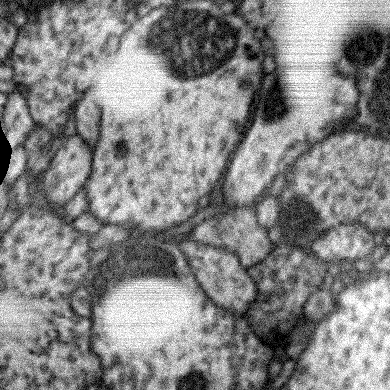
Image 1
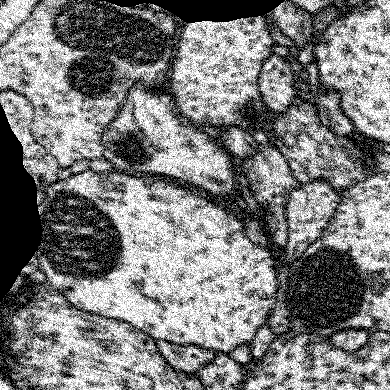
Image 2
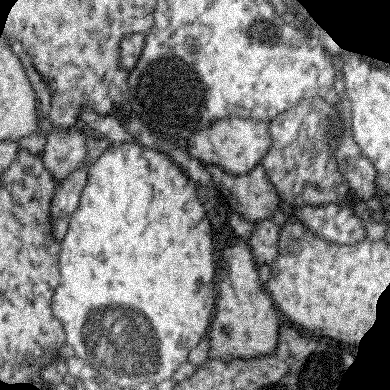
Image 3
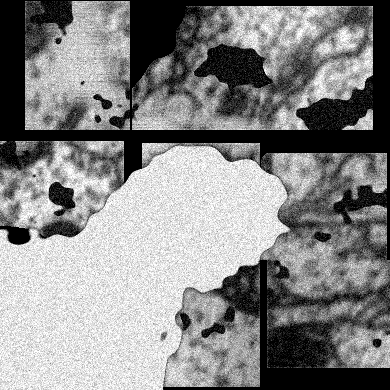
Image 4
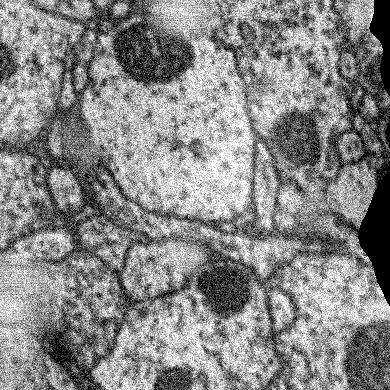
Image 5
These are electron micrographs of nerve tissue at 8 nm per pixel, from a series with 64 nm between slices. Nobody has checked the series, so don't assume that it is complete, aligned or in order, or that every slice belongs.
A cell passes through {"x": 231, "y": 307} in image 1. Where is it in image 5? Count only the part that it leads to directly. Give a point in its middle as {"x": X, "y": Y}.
{"x": 151, "y": 270}

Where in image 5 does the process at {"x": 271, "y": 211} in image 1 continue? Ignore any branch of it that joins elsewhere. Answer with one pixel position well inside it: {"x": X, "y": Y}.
{"x": 68, "y": 197}

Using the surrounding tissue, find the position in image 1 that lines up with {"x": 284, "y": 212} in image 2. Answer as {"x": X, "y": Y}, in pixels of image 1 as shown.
{"x": 219, "y": 244}

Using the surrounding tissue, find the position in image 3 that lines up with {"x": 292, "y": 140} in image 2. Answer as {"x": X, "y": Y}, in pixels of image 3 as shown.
{"x": 299, "y": 186}

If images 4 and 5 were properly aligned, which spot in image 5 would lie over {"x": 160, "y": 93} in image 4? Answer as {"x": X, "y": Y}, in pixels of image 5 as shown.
{"x": 367, "y": 137}

